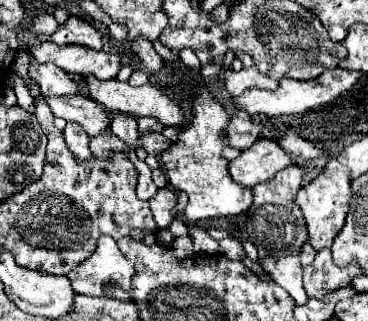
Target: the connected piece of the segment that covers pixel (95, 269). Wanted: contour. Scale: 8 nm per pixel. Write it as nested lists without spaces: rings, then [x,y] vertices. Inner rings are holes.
[[[100,236],[96,250],[92,252],[90,258],[86,258],[84,262],[78,264],[78,268],[74,268],[68,278],[70,284],[74,288],[76,294],[86,294],[86,296],[110,296],[114,300],[122,300],[122,302],[130,302],[130,296],[126,296],[126,292],[130,290],[130,276],[134,274],[134,266],[130,264],[130,260],[126,260],[126,256],[118,250],[116,242],[110,236]]]

